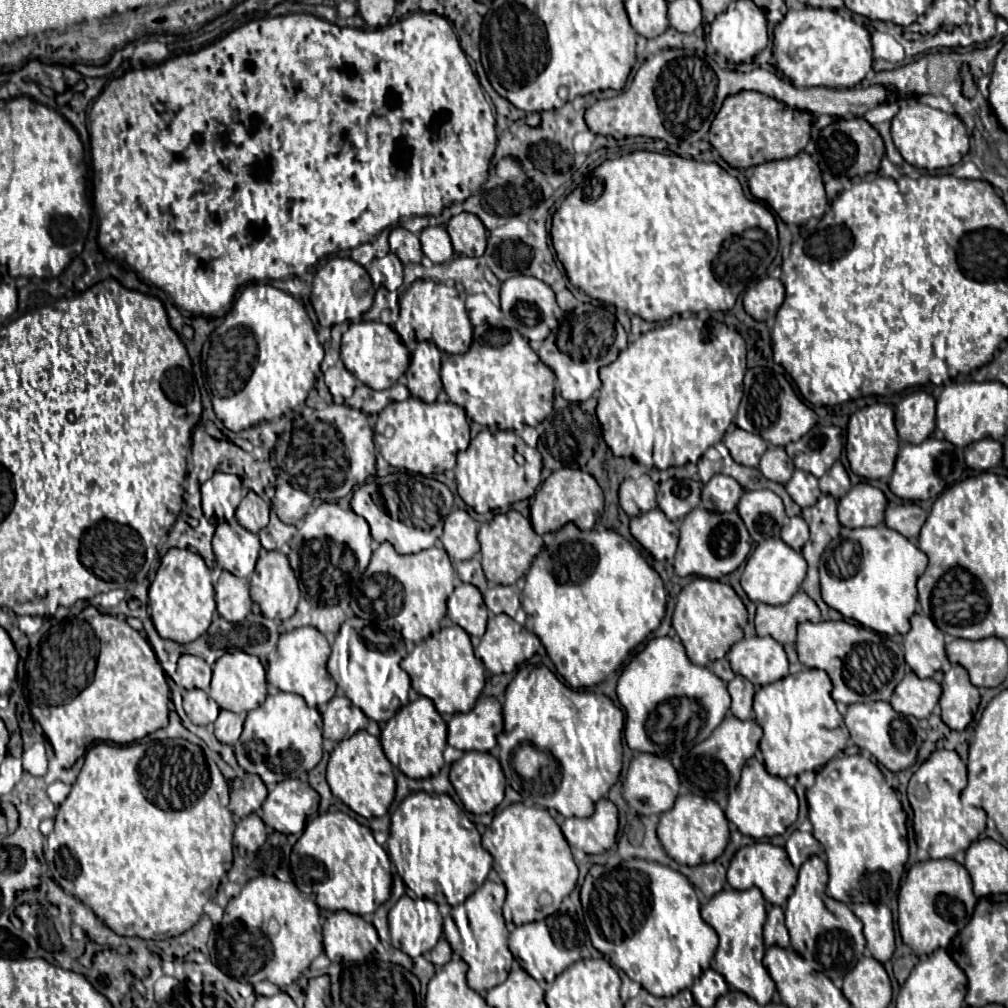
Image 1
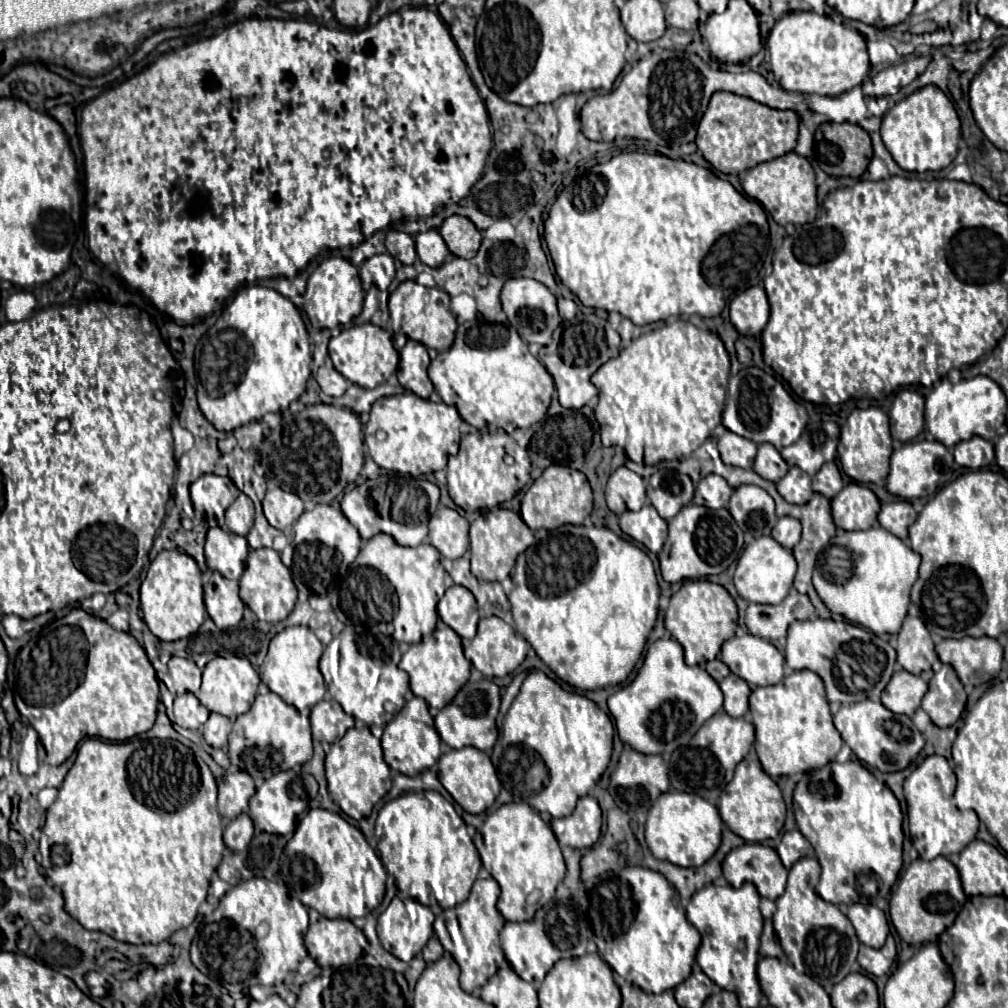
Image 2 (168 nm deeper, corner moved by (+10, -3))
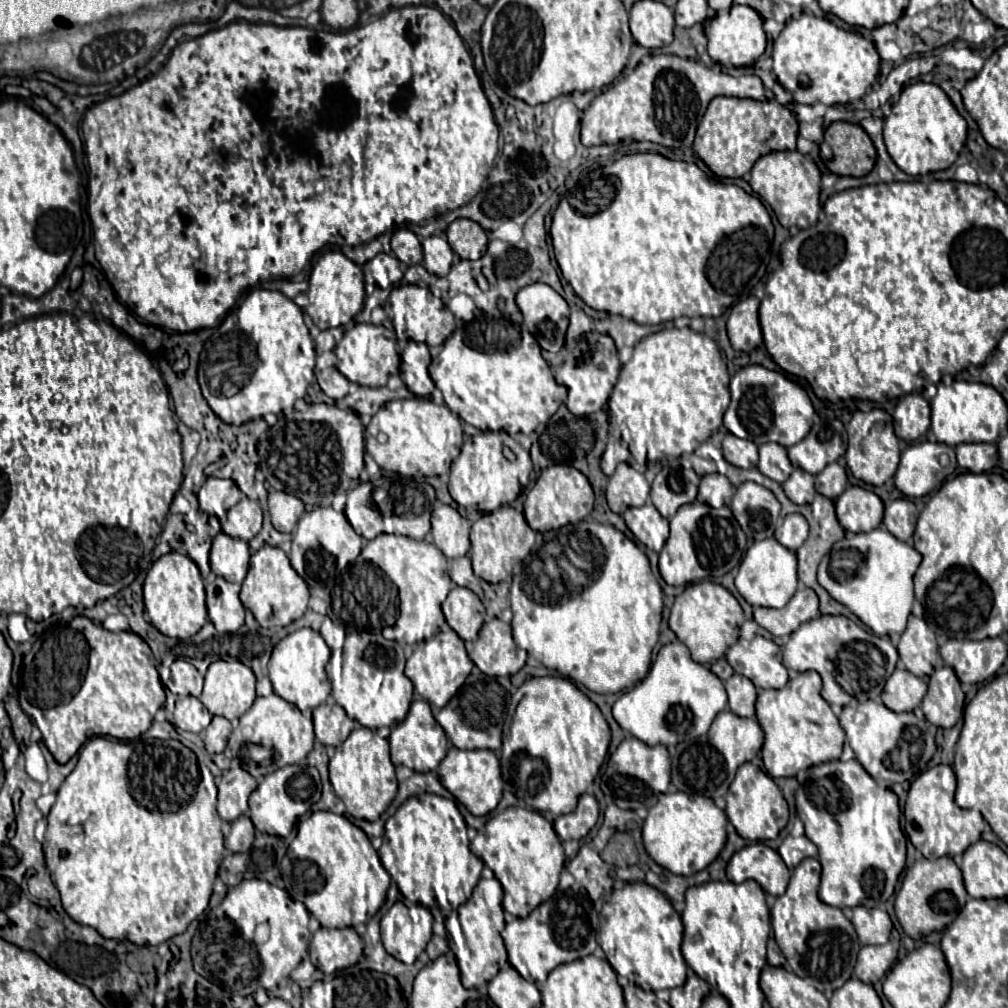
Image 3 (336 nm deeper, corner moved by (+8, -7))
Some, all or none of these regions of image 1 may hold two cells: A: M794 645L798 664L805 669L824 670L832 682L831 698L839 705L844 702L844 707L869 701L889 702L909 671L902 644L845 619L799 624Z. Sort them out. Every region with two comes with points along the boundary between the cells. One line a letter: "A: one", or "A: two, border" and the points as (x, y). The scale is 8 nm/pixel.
A: one

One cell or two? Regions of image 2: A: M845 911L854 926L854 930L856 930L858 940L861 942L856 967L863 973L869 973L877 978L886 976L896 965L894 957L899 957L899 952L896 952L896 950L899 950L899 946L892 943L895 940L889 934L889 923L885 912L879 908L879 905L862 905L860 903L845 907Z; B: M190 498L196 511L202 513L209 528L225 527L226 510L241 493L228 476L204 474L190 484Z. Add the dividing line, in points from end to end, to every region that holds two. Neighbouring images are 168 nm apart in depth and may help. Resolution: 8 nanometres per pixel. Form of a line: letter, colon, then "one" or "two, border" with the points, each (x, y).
A: two, border (888, 933), (880, 946), (874, 947), (861, 944)
B: one

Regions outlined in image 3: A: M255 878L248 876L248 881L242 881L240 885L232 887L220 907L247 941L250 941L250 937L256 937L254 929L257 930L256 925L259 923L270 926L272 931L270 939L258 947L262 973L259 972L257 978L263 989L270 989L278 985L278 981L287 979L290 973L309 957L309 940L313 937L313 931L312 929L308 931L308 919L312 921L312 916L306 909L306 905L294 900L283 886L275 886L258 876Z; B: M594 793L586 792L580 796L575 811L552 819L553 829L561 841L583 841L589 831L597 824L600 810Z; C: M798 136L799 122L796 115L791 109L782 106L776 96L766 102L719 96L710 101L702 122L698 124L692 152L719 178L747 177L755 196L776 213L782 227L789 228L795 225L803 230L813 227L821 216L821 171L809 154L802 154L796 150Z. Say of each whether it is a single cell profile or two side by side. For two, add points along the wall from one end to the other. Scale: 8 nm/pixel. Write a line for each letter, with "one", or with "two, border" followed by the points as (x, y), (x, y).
A: one
B: one
C: two, border (795, 150), (773, 150), (764, 154), (748, 171), (747, 177)

